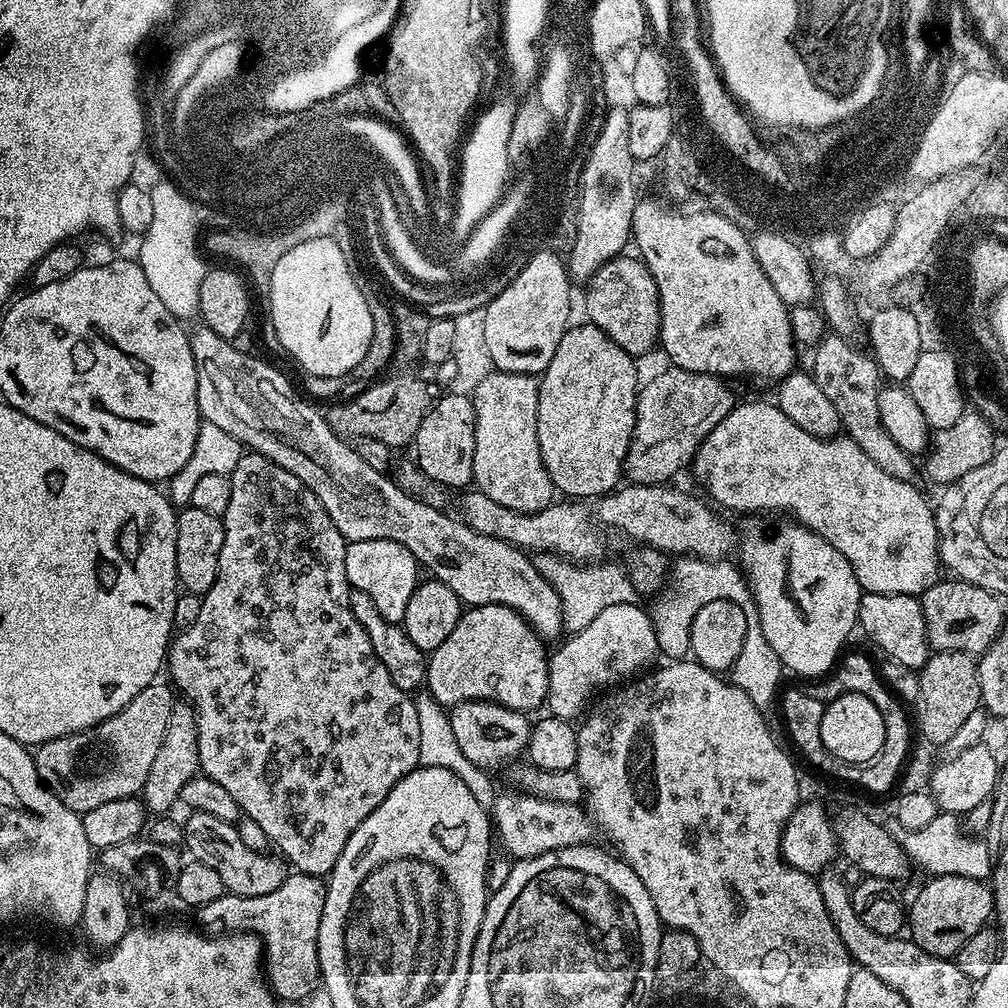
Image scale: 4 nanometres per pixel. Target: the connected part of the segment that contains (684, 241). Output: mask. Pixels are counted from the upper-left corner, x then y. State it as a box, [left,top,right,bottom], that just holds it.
[631,199,797,382]

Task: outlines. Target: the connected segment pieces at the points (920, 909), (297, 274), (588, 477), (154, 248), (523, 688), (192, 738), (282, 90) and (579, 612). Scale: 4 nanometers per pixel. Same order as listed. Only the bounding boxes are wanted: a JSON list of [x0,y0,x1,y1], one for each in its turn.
[[906,876,993,957],[266,237,374,376],[538,322,642,498],[138,178,206,322],[426,604,548,714],[142,702,200,814],[263,14,394,113],[534,553,640,634]]

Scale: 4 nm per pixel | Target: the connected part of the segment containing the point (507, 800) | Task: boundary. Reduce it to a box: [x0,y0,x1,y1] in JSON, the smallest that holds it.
[490,790,594,860]

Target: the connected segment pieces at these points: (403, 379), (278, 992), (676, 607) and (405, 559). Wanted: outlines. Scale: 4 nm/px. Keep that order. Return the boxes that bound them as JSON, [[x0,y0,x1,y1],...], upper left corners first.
[[326,374,434,450],[198,871,326,1002],[651,556,784,708],[346,540,418,625]]

